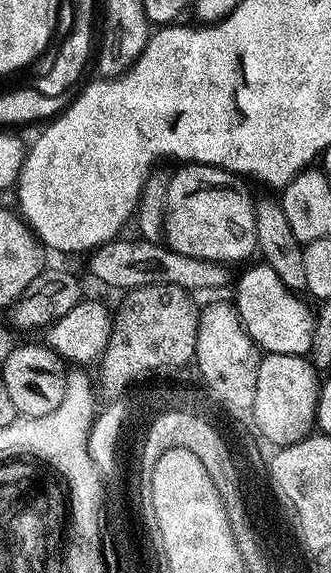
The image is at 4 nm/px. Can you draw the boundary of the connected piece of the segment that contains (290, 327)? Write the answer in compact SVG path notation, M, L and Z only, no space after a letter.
M259 265L250 267L238 279L238 299L236 298L238 316L242 319L244 329L250 335L254 346L271 355L305 355L309 356L314 332L315 312L306 308L306 303L295 292L289 291L280 281L280 277L271 267Z

